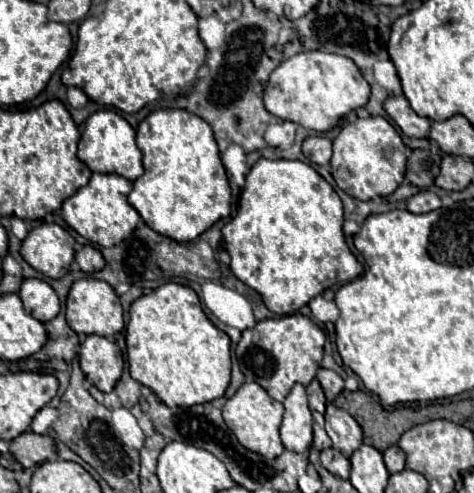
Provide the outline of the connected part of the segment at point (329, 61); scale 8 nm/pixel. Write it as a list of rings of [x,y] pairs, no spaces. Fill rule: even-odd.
[[[300,52],[284,60],[272,74],[266,86],[266,110],[282,120],[296,122],[316,132],[332,130],[348,112],[366,106],[370,98],[370,84],[364,80],[360,68],[346,56],[328,52]]]

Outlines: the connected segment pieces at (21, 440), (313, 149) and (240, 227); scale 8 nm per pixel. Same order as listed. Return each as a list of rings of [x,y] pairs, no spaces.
[[[26,430],[24,434],[20,434],[10,442],[10,452],[22,466],[32,468],[40,466],[46,460],[56,458],[56,442],[50,436]]]
[[[308,136],[302,144],[304,156],[318,166],[326,166],[332,158],[332,140],[324,136]]]
[[[260,158],[246,176],[246,184],[240,194],[238,214],[224,228],[224,242],[230,254],[230,268],[238,280],[254,288],[266,308],[274,314],[294,314],[306,306],[314,296],[320,296],[326,288],[338,282],[348,282],[364,272],[364,266],[346,246],[342,234],[344,210],[336,190],[308,164],[300,160],[268,160]]]

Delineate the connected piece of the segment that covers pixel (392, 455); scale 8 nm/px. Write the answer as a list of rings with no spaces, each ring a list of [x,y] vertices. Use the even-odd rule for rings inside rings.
[[[390,446],[384,452],[384,462],[386,462],[386,468],[390,474],[402,472],[406,468],[406,454],[398,446]]]

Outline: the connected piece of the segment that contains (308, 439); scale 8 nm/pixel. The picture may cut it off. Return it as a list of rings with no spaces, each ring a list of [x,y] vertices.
[[[296,384],[284,400],[284,418],[280,426],[282,444],[292,452],[308,452],[312,446],[312,412],[308,408],[306,388]]]

